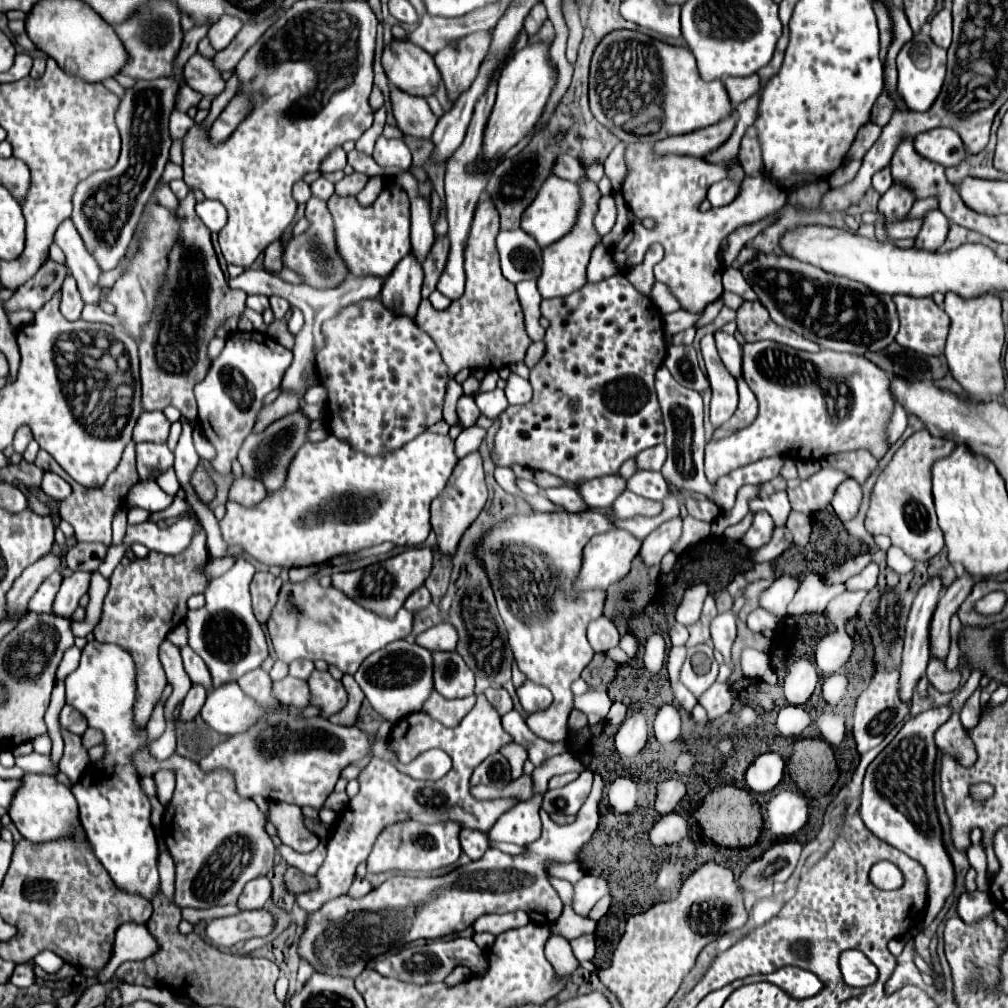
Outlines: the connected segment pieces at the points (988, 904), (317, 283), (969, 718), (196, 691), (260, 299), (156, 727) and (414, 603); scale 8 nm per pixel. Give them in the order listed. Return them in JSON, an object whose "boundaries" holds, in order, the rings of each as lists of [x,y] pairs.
{"boundaries":[[[[974,891],[962,893],[957,901],[957,914],[965,924],[975,924],[993,912],[993,902],[989,892]]],[[[311,196],[311,200],[307,202],[305,216],[311,222],[311,228],[305,234],[301,234],[301,238],[293,238],[285,246],[283,262],[287,268],[299,270],[305,276],[305,280],[309,280],[309,286],[333,288],[333,284],[339,284],[341,280],[345,280],[345,264],[337,260],[337,250],[333,244],[333,218],[327,210],[327,202],[317,196]]],[[[973,694],[973,696],[965,702],[964,707],[960,712],[961,723],[966,729],[975,727],[979,722],[982,707],[976,708],[976,704],[979,706],[979,696],[975,696],[975,694]]],[[[193,684],[191,690],[187,692],[183,704],[181,704],[179,720],[193,720],[199,714],[201,704],[205,702],[205,698],[207,698],[207,690],[201,684]]],[[[249,296],[247,298],[247,308],[253,308],[255,312],[263,312],[265,308],[269,308],[269,298],[267,296]]],[[[159,700],[155,704],[155,710],[147,722],[147,728],[149,728],[149,742],[153,742],[155,738],[159,738],[165,730],[165,718],[163,718],[163,702]]],[[[421,586],[421,588],[417,588],[415,592],[409,594],[409,598],[405,600],[405,608],[417,612],[417,610],[425,608],[429,602],[431,602],[431,594],[429,594],[429,590],[425,586]]]]}

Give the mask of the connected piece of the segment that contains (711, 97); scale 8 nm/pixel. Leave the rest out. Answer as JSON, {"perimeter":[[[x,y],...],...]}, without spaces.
{"perimeter":[[[621,30],[611,32],[601,40],[593,56],[589,72],[589,102],[593,116],[621,142],[659,142],[669,134],[689,134],[707,126],[713,126],[733,116],[735,106],[721,80],[703,80],[697,70],[697,60],[687,48],[669,46],[653,40],[641,32]]]}

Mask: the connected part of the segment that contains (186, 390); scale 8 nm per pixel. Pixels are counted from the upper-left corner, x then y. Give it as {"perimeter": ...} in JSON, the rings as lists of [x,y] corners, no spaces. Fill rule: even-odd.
{"perimeter":[[[189,190],[189,194],[179,202],[177,222],[179,236],[169,252],[167,272],[159,286],[151,320],[143,326],[139,340],[143,410],[163,410],[167,406],[175,406],[183,416],[195,420],[197,404],[193,388],[207,376],[211,366],[207,346],[227,318],[243,316],[247,294],[231,290],[223,278],[209,230],[195,214],[193,190]]]}

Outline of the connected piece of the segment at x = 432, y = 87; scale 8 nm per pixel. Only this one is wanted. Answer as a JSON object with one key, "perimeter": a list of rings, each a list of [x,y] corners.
{"perimeter":[[[393,40],[391,46],[385,46],[383,68],[391,86],[411,96],[427,98],[437,92],[441,82],[433,56],[405,40]]]}

